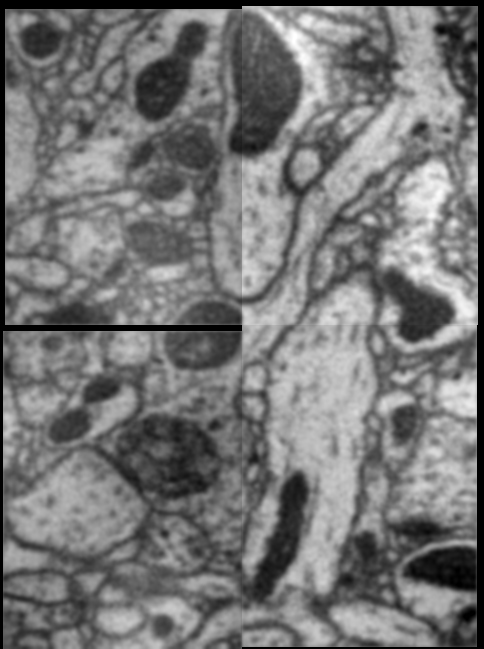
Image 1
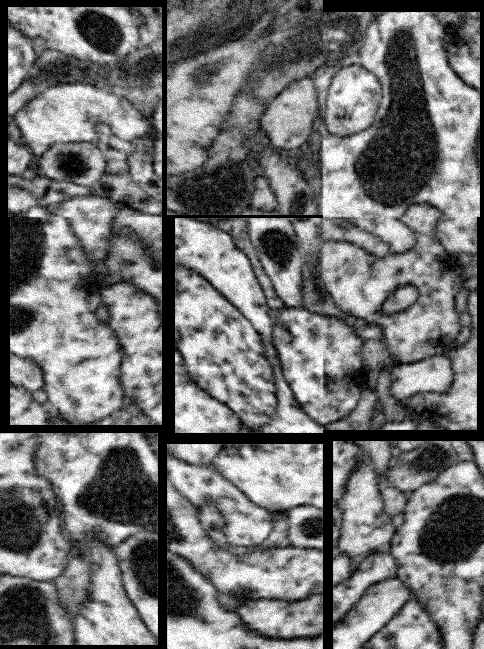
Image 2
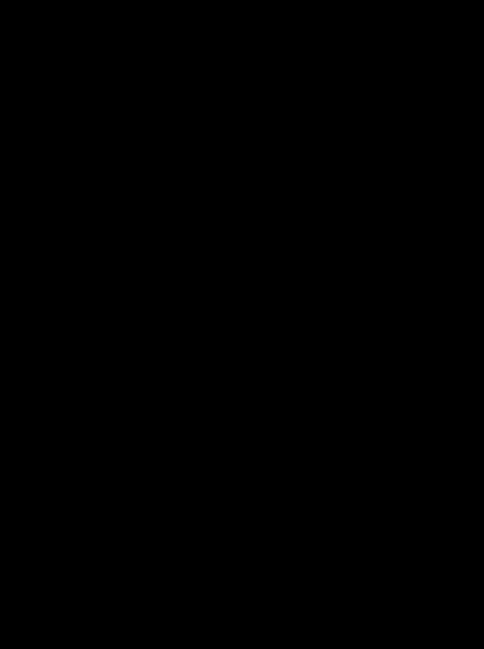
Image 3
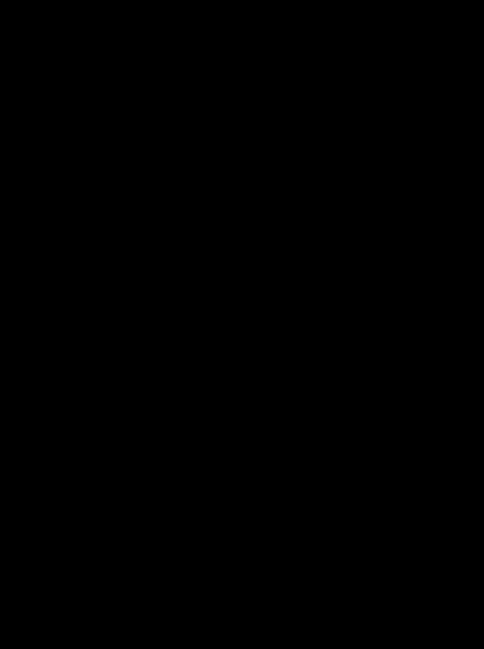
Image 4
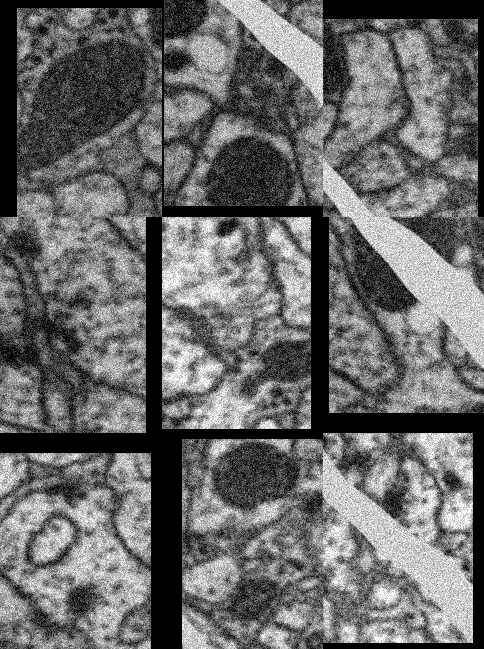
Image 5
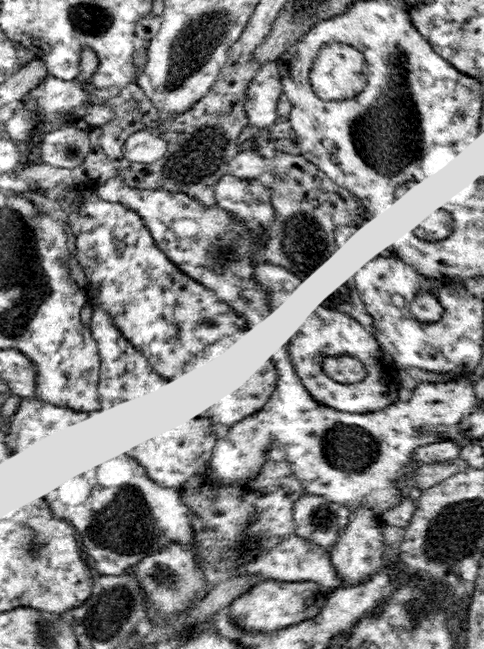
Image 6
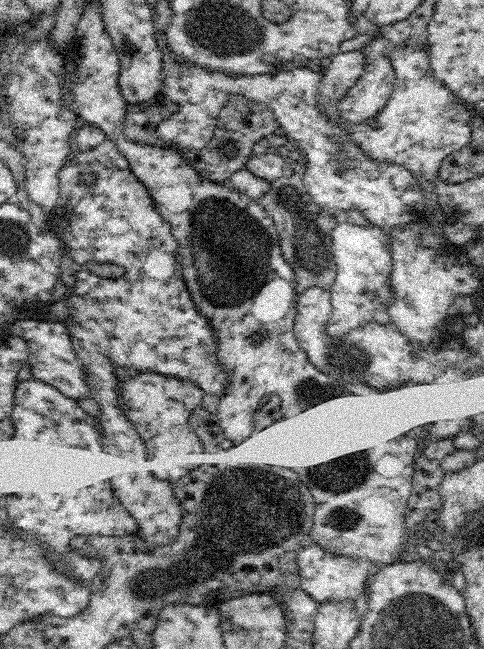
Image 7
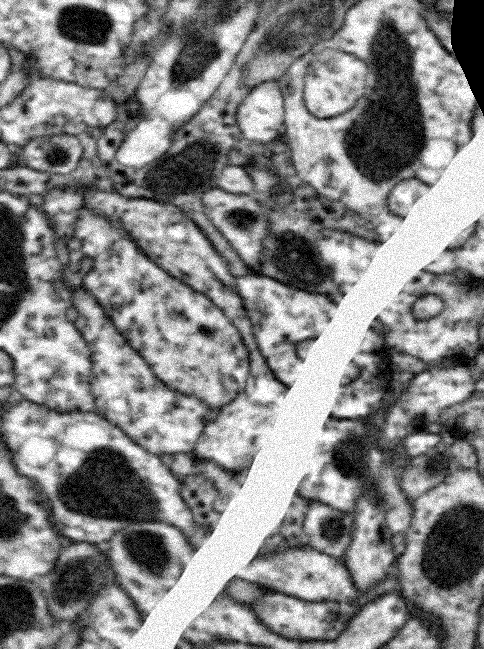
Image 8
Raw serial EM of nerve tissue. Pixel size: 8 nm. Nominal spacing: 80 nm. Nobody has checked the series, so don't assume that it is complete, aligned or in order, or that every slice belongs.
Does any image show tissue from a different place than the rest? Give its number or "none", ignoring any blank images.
1

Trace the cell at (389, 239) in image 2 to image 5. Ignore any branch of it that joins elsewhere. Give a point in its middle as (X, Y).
(93, 588)

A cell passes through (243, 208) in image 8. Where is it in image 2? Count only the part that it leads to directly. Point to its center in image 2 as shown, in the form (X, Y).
(276, 245)

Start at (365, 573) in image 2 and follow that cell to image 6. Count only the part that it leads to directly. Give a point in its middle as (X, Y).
(269, 607)

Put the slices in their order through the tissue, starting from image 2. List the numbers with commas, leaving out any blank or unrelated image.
2, 8, 6, 5, 7

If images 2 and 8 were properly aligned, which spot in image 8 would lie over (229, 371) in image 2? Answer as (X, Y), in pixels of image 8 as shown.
(195, 360)

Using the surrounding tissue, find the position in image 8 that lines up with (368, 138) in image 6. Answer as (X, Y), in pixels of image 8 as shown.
(366, 144)

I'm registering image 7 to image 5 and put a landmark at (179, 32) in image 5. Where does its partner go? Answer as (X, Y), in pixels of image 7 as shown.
(346, 491)

